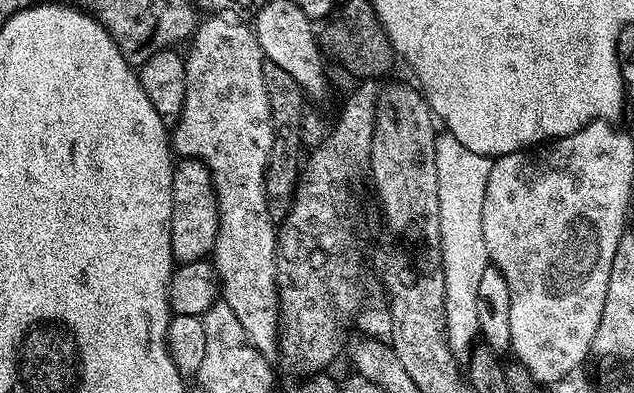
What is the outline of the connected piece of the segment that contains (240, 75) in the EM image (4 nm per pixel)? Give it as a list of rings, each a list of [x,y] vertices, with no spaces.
[[[208,16],[205,18],[208,19],[205,22],[203,19],[197,25],[196,32],[192,35],[190,45],[187,47],[189,50],[186,50],[184,60],[184,67],[186,68],[186,100],[182,104],[182,112],[177,118],[175,126],[171,127],[170,146],[181,159],[196,158],[202,164],[206,164],[206,168],[210,172],[212,183],[214,184],[214,192],[216,193],[216,203],[220,209],[220,227],[218,228],[218,236],[214,240],[210,261],[216,268],[216,275],[220,277],[222,300],[228,305],[230,312],[234,312],[234,316],[238,316],[238,324],[242,324],[242,332],[246,332],[248,343],[254,348],[258,348],[258,352],[263,358],[272,360],[277,357],[280,348],[280,301],[276,291],[276,231],[278,226],[277,223],[273,222],[268,211],[268,193],[264,183],[264,177],[268,171],[268,163],[272,156],[272,135],[274,133],[270,100],[266,96],[266,80],[264,79],[264,63],[266,59],[264,51],[261,50],[256,39],[255,29],[249,23],[248,26],[244,23],[247,21],[237,20],[232,16]]]

